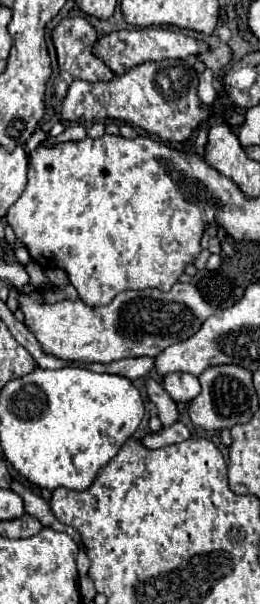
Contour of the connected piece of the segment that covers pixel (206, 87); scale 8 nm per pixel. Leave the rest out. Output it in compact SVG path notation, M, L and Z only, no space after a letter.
M205 69L199 77L199 99L201 105L211 109L215 105L215 89L213 89L213 73L209 69Z

